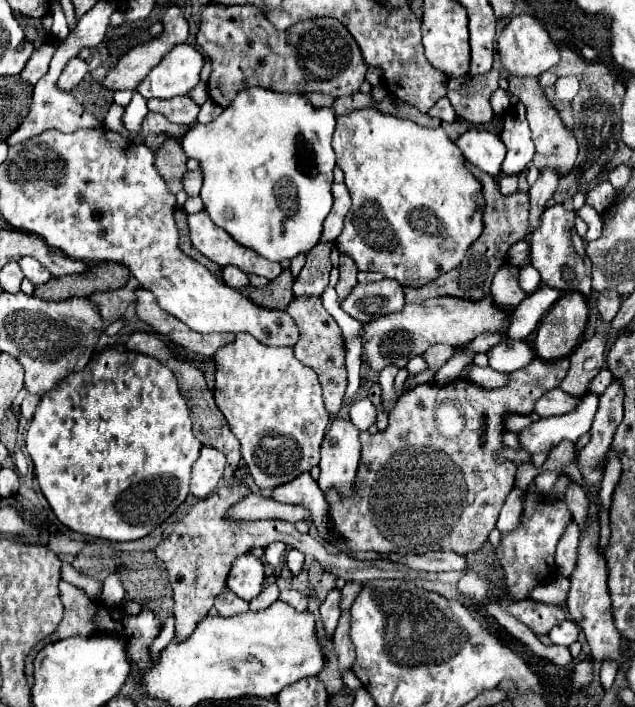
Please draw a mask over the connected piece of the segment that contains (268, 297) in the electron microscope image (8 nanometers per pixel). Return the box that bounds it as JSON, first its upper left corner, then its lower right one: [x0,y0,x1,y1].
[238,269,292,311]

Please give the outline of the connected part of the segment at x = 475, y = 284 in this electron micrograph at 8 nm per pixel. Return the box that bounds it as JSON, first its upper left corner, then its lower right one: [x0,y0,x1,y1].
[408,161,528,303]

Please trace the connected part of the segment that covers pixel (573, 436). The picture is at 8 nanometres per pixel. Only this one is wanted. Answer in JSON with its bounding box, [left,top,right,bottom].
[520,393,598,453]

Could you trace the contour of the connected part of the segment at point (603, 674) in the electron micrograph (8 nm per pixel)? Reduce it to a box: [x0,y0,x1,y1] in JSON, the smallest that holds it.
[600,663,618,691]

